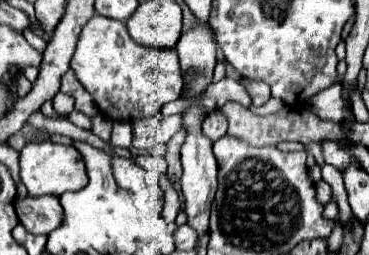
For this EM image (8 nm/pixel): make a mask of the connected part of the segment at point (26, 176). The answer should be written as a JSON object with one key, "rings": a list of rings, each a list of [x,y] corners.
{"rings":[[[33,142],[21,150],[21,180],[29,190],[29,196],[53,194],[61,196],[63,192],[75,192],[87,186],[85,162],[77,148],[53,144],[53,142]]]}

